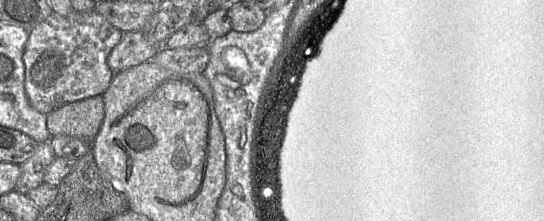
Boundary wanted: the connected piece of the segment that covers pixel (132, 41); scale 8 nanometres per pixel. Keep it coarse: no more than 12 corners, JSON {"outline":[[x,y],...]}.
{"outline":[[143,31],[123,32],[108,65],[120,72],[152,60],[160,48]]}

